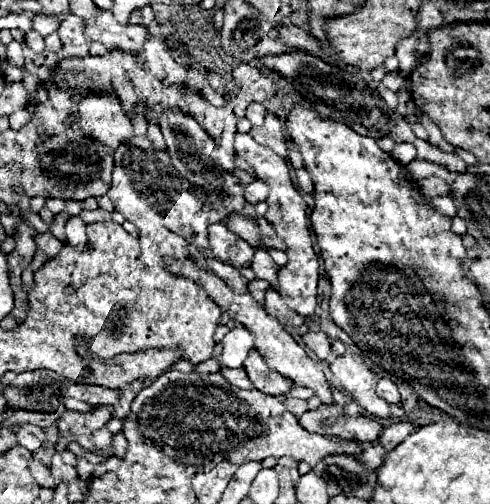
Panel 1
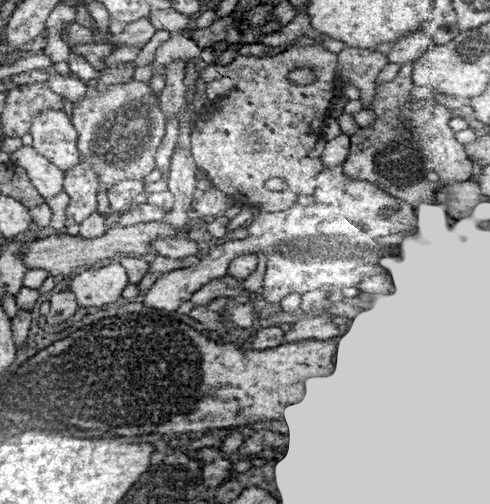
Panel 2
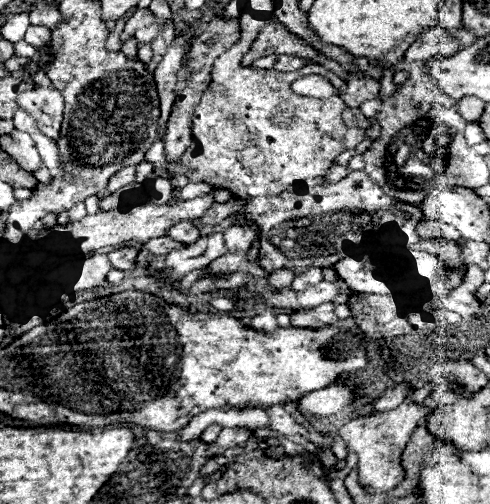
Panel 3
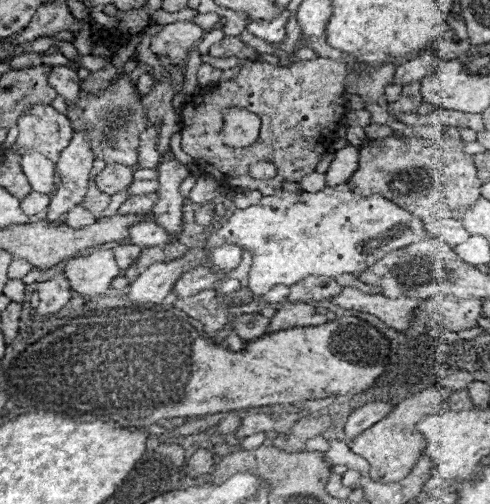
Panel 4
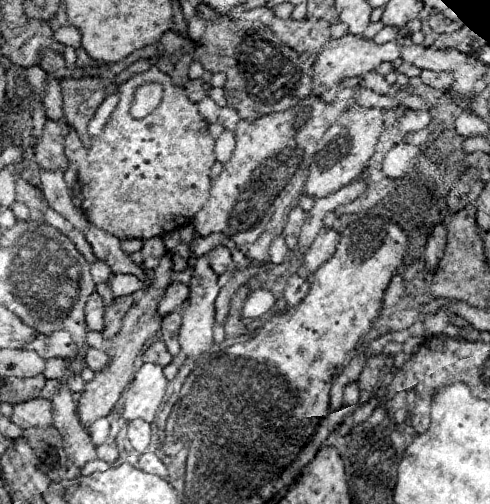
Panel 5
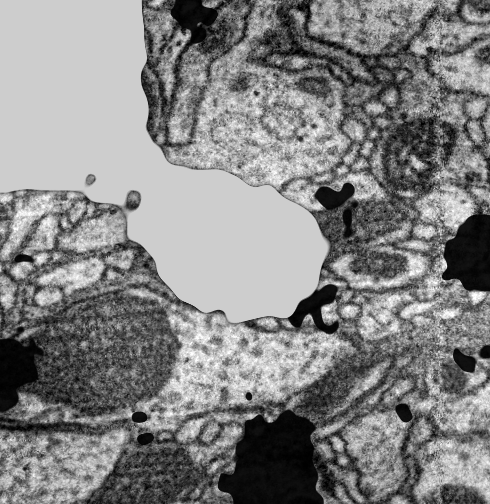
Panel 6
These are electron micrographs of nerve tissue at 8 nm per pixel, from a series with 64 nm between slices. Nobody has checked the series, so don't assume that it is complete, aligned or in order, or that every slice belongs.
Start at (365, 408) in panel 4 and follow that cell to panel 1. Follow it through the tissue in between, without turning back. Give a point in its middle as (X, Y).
(290, 34)

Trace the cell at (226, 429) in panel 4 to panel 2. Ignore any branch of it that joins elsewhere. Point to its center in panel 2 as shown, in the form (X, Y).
(230, 445)

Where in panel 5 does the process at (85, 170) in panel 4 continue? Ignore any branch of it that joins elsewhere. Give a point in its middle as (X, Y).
(59, 344)

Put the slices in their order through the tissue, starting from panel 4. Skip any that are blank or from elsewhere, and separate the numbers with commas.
4, 2, 5, 3, 6, 1

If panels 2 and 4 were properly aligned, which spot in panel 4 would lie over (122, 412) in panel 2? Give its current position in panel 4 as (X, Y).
(111, 399)

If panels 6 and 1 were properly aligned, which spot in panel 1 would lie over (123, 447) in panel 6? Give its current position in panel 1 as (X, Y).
(483, 255)

